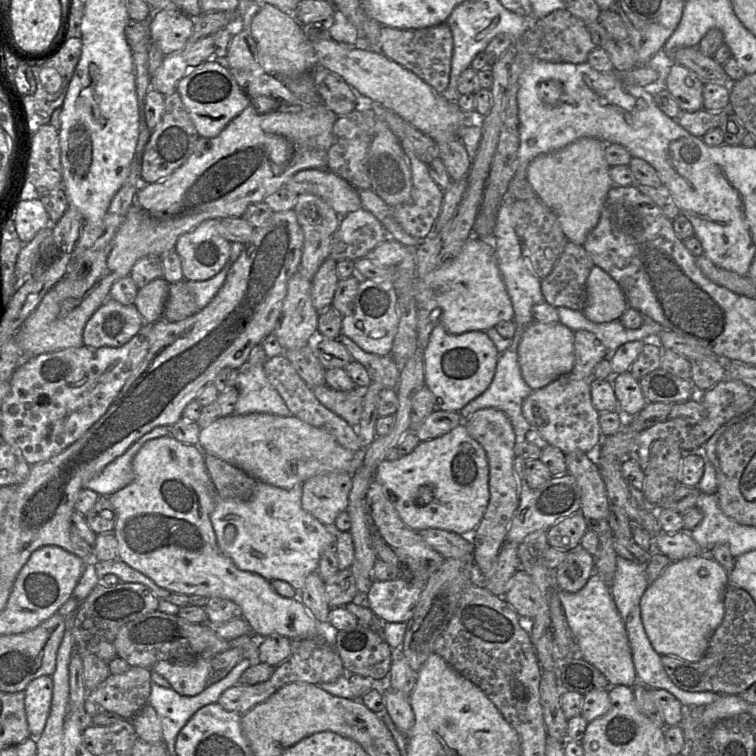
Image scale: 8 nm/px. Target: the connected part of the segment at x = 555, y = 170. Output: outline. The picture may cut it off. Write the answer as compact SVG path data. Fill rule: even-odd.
M595 137L580 138L559 150L537 156L531 161L527 169L527 180L532 186L532 188L535 190L537 196L556 214L561 224L561 227L563 229L563 232L565 233L568 240L578 245L582 245L582 246L584 245L587 239L587 236L598 224L601 216L601 212L603 210L603 207L607 198L607 194L611 189L611 187L614 185L609 173L611 166L608 164L605 158L606 145L607 143Z

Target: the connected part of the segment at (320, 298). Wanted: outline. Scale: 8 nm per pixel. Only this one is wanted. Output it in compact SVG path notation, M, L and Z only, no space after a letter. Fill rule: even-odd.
M328 257L322 263L312 280L312 302L319 313L332 306L339 281L337 262Z

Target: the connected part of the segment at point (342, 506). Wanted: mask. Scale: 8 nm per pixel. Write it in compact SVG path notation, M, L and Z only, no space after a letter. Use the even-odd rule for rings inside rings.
M322 473L303 483L302 508L327 527L334 527L338 515L347 511L352 474Z

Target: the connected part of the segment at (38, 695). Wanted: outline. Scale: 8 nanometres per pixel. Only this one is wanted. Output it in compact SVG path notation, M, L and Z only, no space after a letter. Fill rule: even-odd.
M40 676L31 681L25 693L25 711L30 737L38 737L44 730L50 714L53 680L51 676Z

